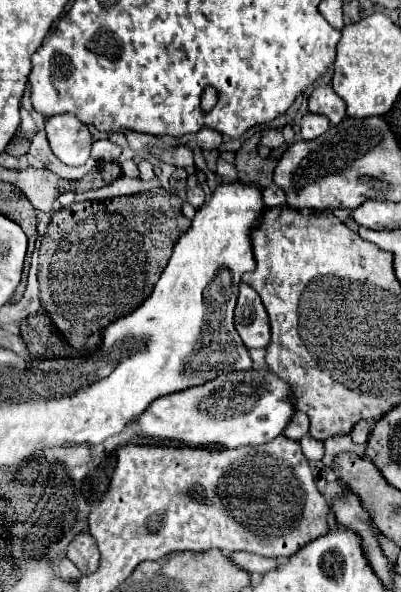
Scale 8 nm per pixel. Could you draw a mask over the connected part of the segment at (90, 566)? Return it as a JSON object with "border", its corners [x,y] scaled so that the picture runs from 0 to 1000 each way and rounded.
{"border":[[[219,899],[195,902],[175,919],[170,919],[170,943],[195,956],[204,970],[229,970],[249,956],[249,932],[234,916],[234,909]]]}

